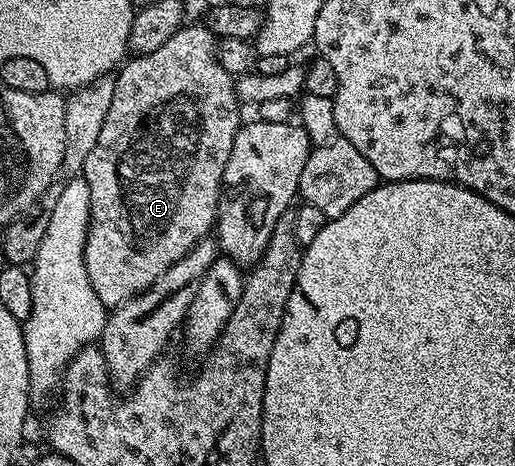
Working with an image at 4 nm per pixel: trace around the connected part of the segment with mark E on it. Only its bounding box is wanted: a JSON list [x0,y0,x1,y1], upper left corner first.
[80,24,240,308]

